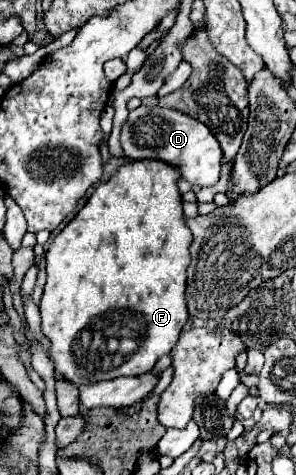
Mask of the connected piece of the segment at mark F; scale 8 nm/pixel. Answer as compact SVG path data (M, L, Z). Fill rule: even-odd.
M143 160L143 162L125 162L117 168L117 172L103 184L99 184L95 188L95 192L91 194L91 198L87 200L87 204L77 212L77 216L53 238L49 250L47 250L47 284L45 284L45 292L39 304L41 310L41 318L43 318L43 334L51 340L51 360L55 362L55 370L57 374L61 374L63 378L71 380L71 382L79 382L79 384L91 384L97 380L111 380L117 376L139 376L139 374L147 374L153 364L171 352L171 348L175 346L175 342L179 340L181 328L187 322L187 304L185 304L185 280L187 280L187 266L189 266L189 246L191 246L191 232L187 230L185 224L185 214L183 214L183 198L181 192L177 188L181 174L179 170L175 170L175 166L167 166L167 162L159 162L159 160ZM101 330L105 336L105 342L109 344L109 352L107 354L99 354L91 350L91 342L93 342L93 332ZM125 340L133 340L135 348L133 350L123 350Z

